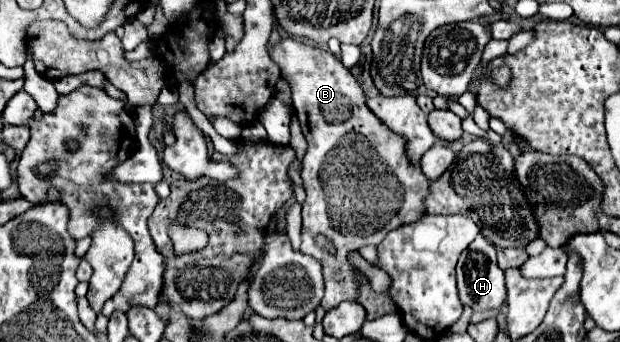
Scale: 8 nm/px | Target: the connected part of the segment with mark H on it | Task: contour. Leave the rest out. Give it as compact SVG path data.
M478 235L466 251L462 251L458 265L456 265L456 277L458 277L458 291L460 301L464 305L470 305L474 311L494 309L500 307L506 301L506 287L504 287L504 271L498 267L496 261L496 247L488 243L482 235Z

